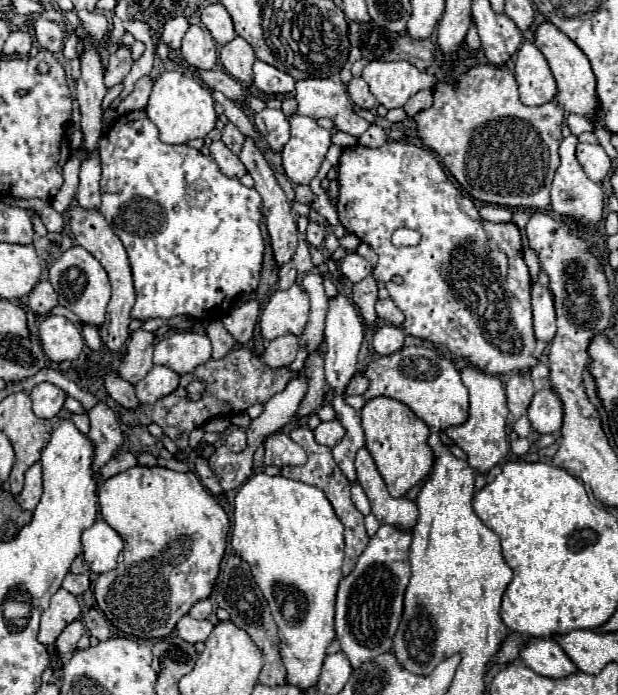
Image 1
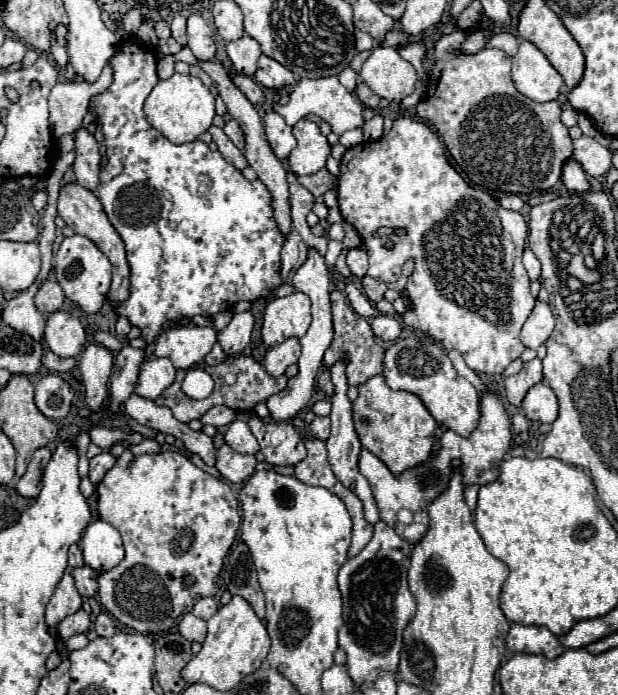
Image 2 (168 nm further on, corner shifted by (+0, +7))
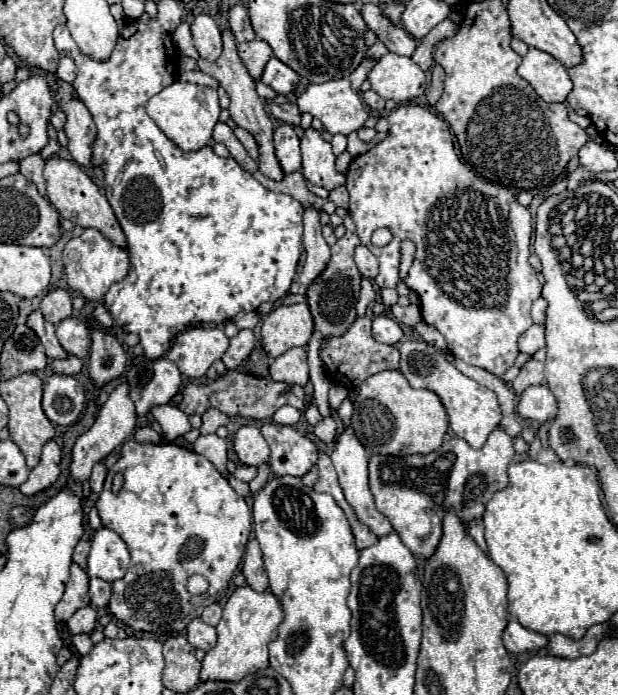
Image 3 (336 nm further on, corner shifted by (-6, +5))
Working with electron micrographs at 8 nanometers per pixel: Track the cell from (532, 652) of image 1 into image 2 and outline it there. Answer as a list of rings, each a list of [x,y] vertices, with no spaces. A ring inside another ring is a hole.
[[[512,623],[506,647],[514,653],[534,653],[534,655],[546,655],[548,659],[554,659],[562,655],[564,647],[560,645],[558,637],[552,635],[546,627],[526,627]]]

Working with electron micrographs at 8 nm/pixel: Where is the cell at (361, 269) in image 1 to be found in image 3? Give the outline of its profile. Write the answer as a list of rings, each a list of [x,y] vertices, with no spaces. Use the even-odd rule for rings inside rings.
[[[364,245],[356,247],[354,261],[356,261],[356,267],[358,267],[358,271],[360,271],[362,277],[374,279],[378,275],[378,259],[370,253],[368,247],[364,247]]]

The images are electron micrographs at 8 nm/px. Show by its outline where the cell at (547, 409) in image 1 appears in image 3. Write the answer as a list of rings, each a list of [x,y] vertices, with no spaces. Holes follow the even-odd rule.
[[[534,385],[522,393],[516,409],[524,419],[546,423],[556,417],[556,397],[546,385]]]

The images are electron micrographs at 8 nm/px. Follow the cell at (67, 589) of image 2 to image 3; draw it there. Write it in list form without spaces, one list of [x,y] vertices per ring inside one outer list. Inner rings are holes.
[[[72,563],[70,581],[66,583],[64,597],[60,599],[60,603],[54,609],[54,617],[56,617],[56,621],[68,621],[80,607],[86,607],[86,605],[90,605],[88,575],[82,567]]]

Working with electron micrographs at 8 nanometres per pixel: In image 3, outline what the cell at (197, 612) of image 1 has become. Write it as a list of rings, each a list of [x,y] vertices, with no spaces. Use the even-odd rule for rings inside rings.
[[[212,603],[212,605],[208,605],[208,607],[204,609],[204,613],[202,613],[200,619],[202,619],[204,623],[208,623],[208,625],[218,625],[220,617],[222,617],[222,607],[220,607],[218,603]]]

